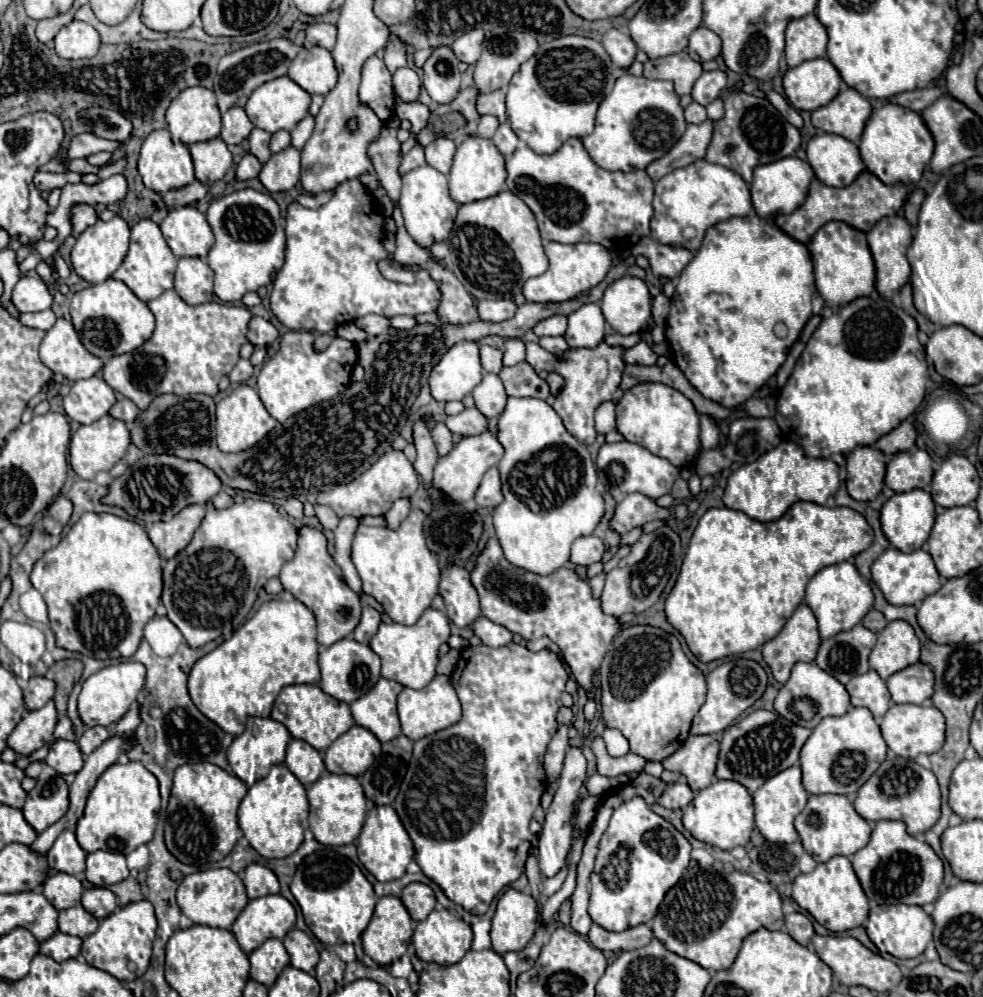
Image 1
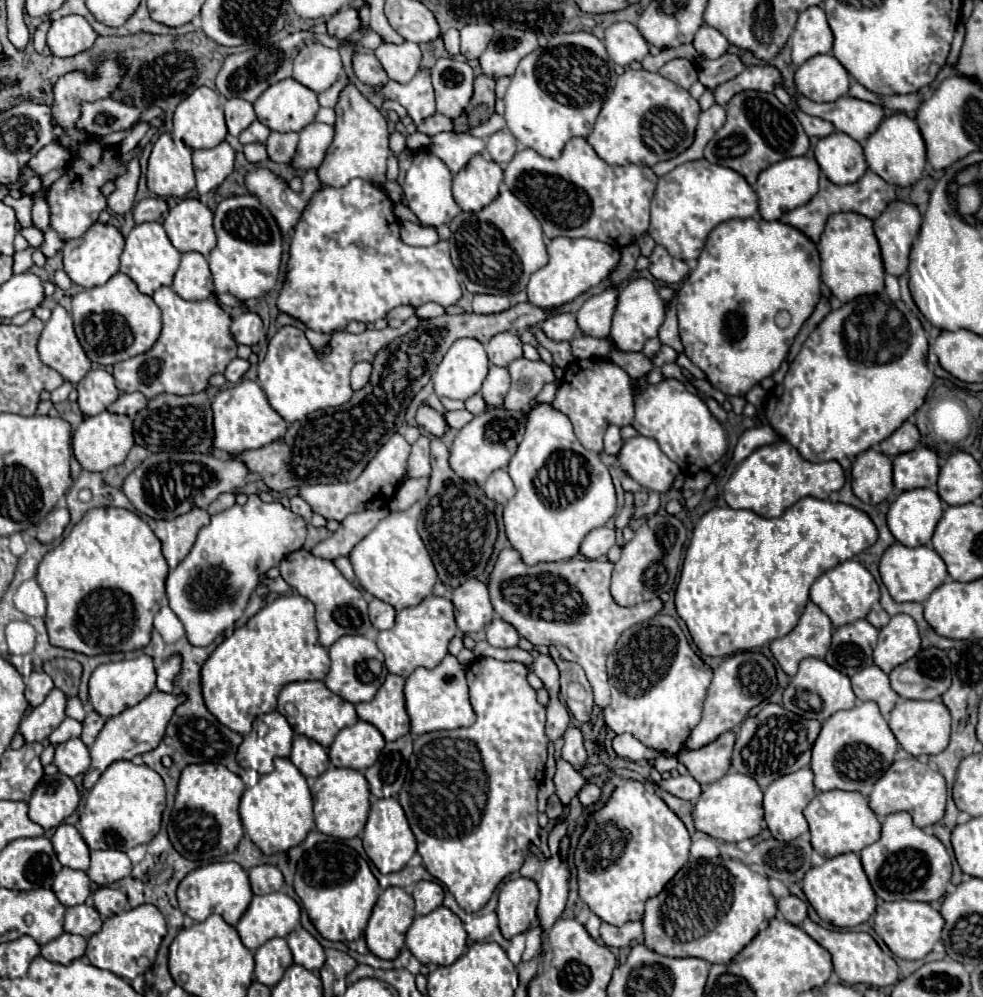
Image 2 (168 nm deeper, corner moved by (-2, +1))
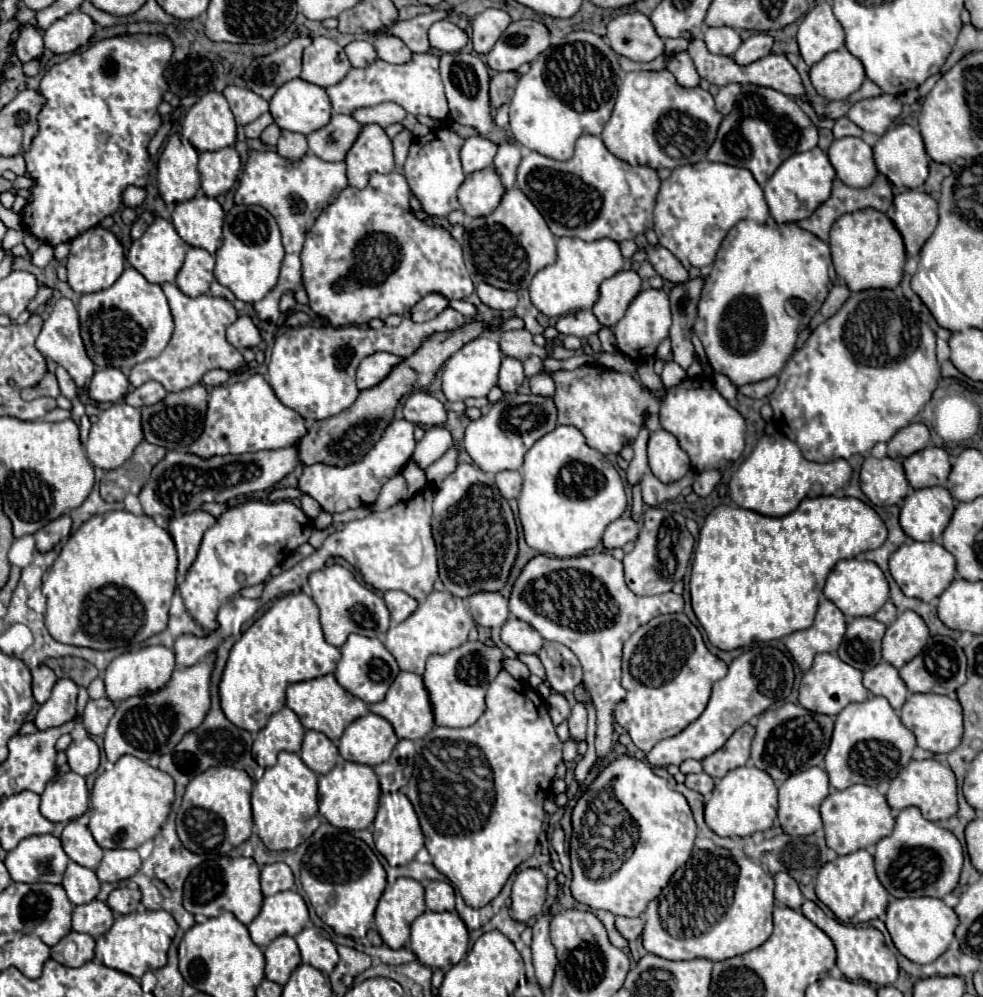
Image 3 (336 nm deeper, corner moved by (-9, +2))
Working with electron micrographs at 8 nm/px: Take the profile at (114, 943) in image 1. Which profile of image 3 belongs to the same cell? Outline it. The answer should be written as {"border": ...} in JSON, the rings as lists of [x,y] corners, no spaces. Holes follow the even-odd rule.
{"border":[[[145,910],[119,916],[109,932],[97,938],[95,956],[109,968],[141,978],[147,970],[159,970],[167,962],[167,950],[177,932],[175,918],[165,910]]]}

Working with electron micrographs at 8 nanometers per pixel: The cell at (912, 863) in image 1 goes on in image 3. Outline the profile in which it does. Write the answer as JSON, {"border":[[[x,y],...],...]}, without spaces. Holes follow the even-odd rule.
{"border":[[[905,808],[899,812],[893,834],[879,840],[875,846],[875,870],[879,882],[895,898],[943,898],[959,882],[963,866],[963,848],[959,840],[937,824],[925,820],[917,808]]]}

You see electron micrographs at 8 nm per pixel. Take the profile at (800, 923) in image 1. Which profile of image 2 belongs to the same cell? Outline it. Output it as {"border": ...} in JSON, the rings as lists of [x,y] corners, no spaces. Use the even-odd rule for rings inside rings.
{"border":[[[796,895],[780,897],[778,899],[778,911],[784,915],[786,921],[790,921],[794,925],[800,925],[802,919],[806,919],[806,903]]]}

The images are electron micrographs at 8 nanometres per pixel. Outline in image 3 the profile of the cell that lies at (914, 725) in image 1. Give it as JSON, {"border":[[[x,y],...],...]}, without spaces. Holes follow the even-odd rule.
{"border":[[[911,694],[903,708],[899,710],[901,722],[915,734],[917,746],[933,752],[933,754],[943,754],[951,752],[959,746],[961,736],[963,736],[963,714],[961,714],[961,704],[957,700],[951,700],[949,696],[941,694]]]}

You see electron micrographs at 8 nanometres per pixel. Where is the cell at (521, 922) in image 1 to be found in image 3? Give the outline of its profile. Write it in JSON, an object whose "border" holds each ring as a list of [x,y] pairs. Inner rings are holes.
{"border":[[[537,868],[521,870],[513,880],[511,890],[511,918],[515,922],[529,922],[537,916],[547,900],[547,876]]]}

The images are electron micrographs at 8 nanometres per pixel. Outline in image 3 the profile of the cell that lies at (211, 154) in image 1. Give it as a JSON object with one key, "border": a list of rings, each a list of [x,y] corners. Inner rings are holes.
{"border":[[[233,146],[199,154],[201,188],[211,198],[231,190],[239,176],[239,170],[241,170],[241,160]]]}

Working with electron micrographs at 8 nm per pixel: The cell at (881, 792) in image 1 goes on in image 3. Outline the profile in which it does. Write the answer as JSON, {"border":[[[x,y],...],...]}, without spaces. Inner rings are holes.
{"border":[[[933,758],[931,760],[911,760],[909,766],[905,766],[897,774],[897,778],[891,782],[889,792],[887,792],[887,804],[895,812],[899,812],[903,808],[909,808],[909,806],[915,806],[931,822],[951,818],[951,816],[957,814],[955,774],[947,764],[941,764]]]}

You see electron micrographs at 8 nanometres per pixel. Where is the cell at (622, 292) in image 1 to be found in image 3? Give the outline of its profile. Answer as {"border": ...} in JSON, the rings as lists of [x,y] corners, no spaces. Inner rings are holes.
{"border":[[[643,288],[637,294],[637,298],[633,298],[633,302],[629,304],[625,316],[611,330],[617,338],[617,350],[621,350],[633,360],[641,360],[655,354],[659,342],[669,334],[669,328],[671,328],[671,310],[667,292],[655,288]]]}

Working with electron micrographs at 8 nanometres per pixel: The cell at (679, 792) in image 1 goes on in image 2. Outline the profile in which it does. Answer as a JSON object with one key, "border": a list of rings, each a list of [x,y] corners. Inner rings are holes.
{"border":[[[672,775],[668,781],[658,783],[662,789],[670,791],[672,795],[688,801],[696,801],[700,797],[700,783],[692,775]]]}

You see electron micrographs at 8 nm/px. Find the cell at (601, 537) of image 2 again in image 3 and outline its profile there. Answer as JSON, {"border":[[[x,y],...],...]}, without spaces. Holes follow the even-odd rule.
{"border":[[[617,518],[615,522],[611,522],[603,534],[603,546],[607,550],[613,548],[623,548],[627,542],[633,542],[639,534],[639,526],[637,522],[633,522],[631,518]]]}

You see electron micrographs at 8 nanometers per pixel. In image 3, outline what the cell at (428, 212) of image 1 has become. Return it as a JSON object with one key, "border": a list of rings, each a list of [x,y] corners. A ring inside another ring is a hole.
{"border":[[[435,128],[427,136],[415,138],[409,148],[409,156],[403,166],[405,178],[409,182],[411,192],[421,202],[421,208],[429,216],[447,218],[453,210],[461,208],[457,202],[457,188],[465,180],[465,174],[461,170],[461,162],[459,162],[461,146],[463,146],[463,138],[457,132],[447,130],[447,128]]]}

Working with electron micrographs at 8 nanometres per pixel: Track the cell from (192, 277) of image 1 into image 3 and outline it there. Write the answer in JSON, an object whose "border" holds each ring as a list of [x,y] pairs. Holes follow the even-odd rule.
{"border":[[[189,248],[185,262],[177,274],[177,286],[187,296],[201,296],[209,292],[213,282],[213,256],[207,250]]]}

